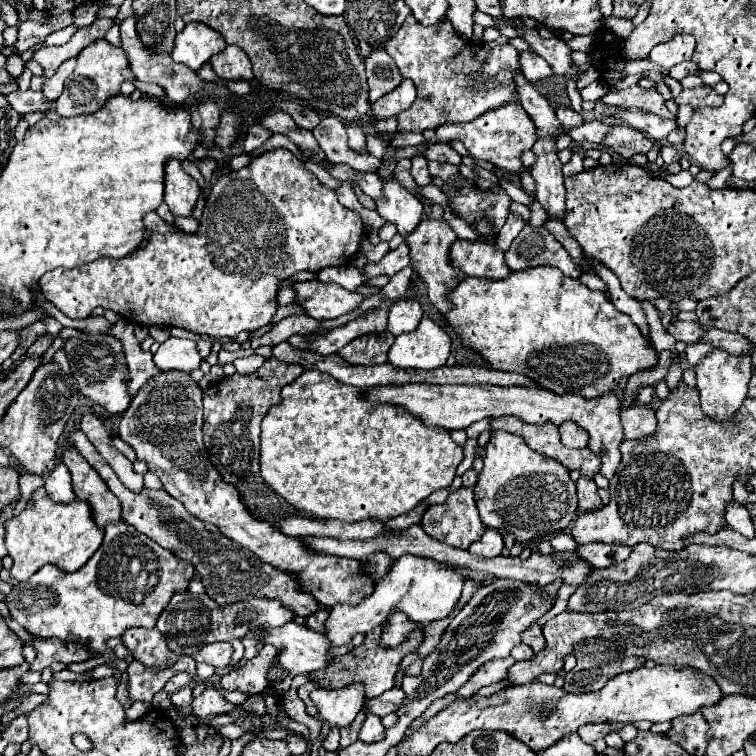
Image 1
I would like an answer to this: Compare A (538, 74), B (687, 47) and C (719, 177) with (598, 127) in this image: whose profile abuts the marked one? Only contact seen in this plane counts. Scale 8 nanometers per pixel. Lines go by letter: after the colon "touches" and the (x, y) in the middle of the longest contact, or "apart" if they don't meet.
A: apart
B: apart
C: apart

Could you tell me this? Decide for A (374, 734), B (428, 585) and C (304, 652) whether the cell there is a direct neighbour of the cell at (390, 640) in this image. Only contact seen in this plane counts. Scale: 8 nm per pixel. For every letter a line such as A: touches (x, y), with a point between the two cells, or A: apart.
A: apart
B: touches (404, 613)
C: apart

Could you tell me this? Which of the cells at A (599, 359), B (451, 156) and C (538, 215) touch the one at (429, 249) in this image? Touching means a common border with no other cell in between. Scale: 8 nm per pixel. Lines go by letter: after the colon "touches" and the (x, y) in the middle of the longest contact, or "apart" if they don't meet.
A: touches (450, 298)
B: apart
C: apart

